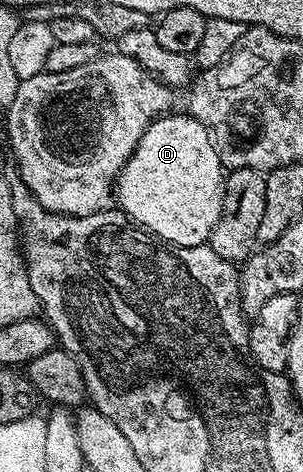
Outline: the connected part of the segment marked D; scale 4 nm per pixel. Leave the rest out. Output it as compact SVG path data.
M170 111L149 124L145 134L128 154L115 182L115 201L122 213L126 213L142 229L148 229L161 240L170 241L173 245L195 247L208 242L219 219L225 178L221 160L203 123L189 116L188 112Z

